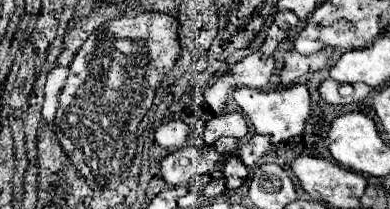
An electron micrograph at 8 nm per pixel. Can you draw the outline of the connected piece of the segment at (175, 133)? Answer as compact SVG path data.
M181 120L165 122L155 130L155 142L167 150L183 148L183 144L189 144L189 126Z

